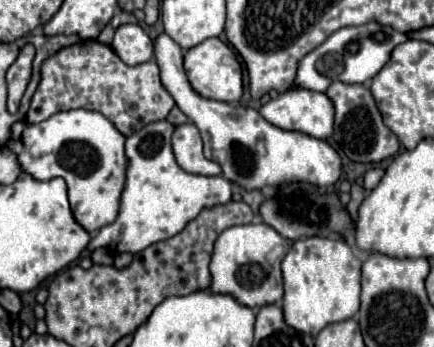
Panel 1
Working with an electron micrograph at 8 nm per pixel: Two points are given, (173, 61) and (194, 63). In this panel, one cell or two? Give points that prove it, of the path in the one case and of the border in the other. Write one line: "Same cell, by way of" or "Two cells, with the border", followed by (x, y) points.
Two cells, with the border (184, 51), (186, 75), (193, 90), (199, 96), (228, 103), (241, 102)

